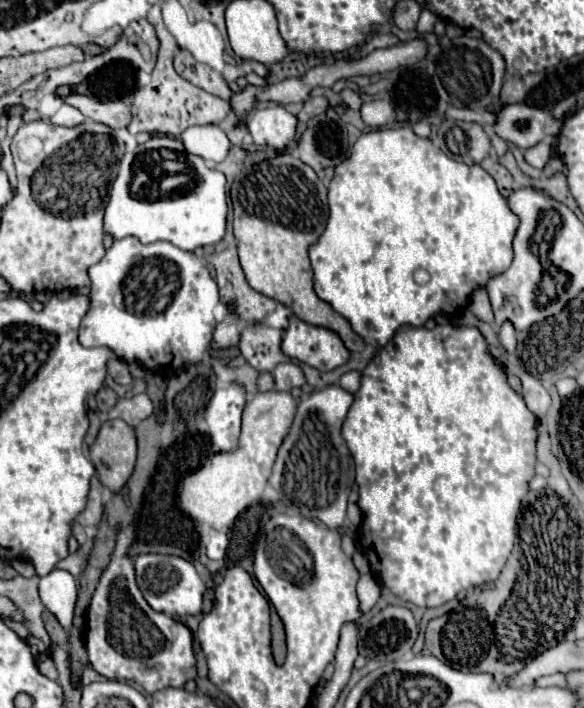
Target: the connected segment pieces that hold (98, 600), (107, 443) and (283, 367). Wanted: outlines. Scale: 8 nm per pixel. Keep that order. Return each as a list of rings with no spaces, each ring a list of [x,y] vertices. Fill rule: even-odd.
[[[120,531],[118,541],[116,541],[116,549],[112,553],[112,559],[110,559],[108,567],[104,569],[104,573],[100,577],[100,583],[94,591],[94,597],[90,601],[90,607],[88,607],[86,651],[88,651],[90,665],[92,665],[94,671],[98,671],[100,675],[104,675],[108,679],[134,681],[142,689],[184,687],[186,681],[196,677],[196,657],[192,653],[192,633],[184,623],[180,623],[172,617],[166,617],[164,613],[156,613],[144,601],[144,597],[142,597],[142,593],[136,585],[136,579],[134,579],[134,565],[128,559],[128,547],[130,547],[130,541]]]
[[[122,419],[106,421],[90,447],[90,459],[96,473],[110,493],[120,491],[132,475],[136,461],[136,437]]]
[[[280,363],[272,371],[272,377],[274,377],[274,389],[276,391],[286,391],[288,393],[294,387],[304,385],[304,375],[302,375],[300,367],[294,365],[294,363]]]

